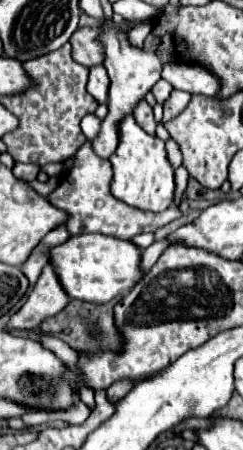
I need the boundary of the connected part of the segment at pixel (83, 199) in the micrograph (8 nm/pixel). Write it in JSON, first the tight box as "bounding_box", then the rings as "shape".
{"bounding_box":[48,142,180,240],"shape":[[[86,142],[76,152],[76,162],[74,162],[72,170],[60,180],[58,188],[48,196],[48,200],[56,208],[62,208],[70,214],[70,218],[66,222],[66,230],[72,236],[98,232],[98,234],[106,234],[106,236],[114,236],[114,238],[122,238],[122,240],[132,240],[134,236],[138,236],[142,232],[156,232],[158,228],[166,226],[168,222],[180,218],[180,212],[174,206],[156,214],[156,212],[142,212],[138,208],[130,208],[128,204],[122,204],[122,200],[114,200],[114,196],[110,196],[112,176],[114,174],[110,168],[110,160],[102,160],[102,158],[94,156],[90,142]]]}

